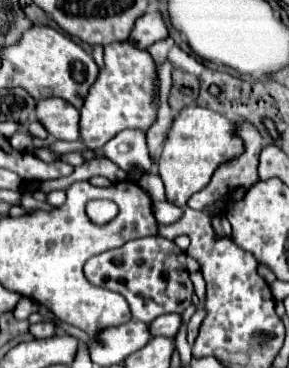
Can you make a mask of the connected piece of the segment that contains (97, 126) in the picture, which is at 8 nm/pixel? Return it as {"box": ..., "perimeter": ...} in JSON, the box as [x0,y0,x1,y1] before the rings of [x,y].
{"box":[80,43,158,149],"perimeter":[[[110,43],[104,47],[104,67],[90,87],[84,107],[80,109],[80,137],[88,149],[100,149],[124,129],[148,131],[158,117],[156,105],[156,63],[144,49],[130,43]]]}

